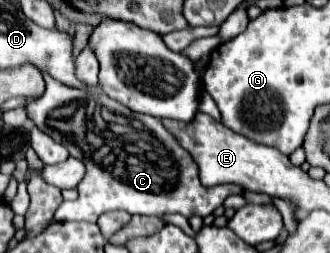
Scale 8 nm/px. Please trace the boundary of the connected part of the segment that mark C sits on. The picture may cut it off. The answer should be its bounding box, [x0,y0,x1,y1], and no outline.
[26,72,242,222]

